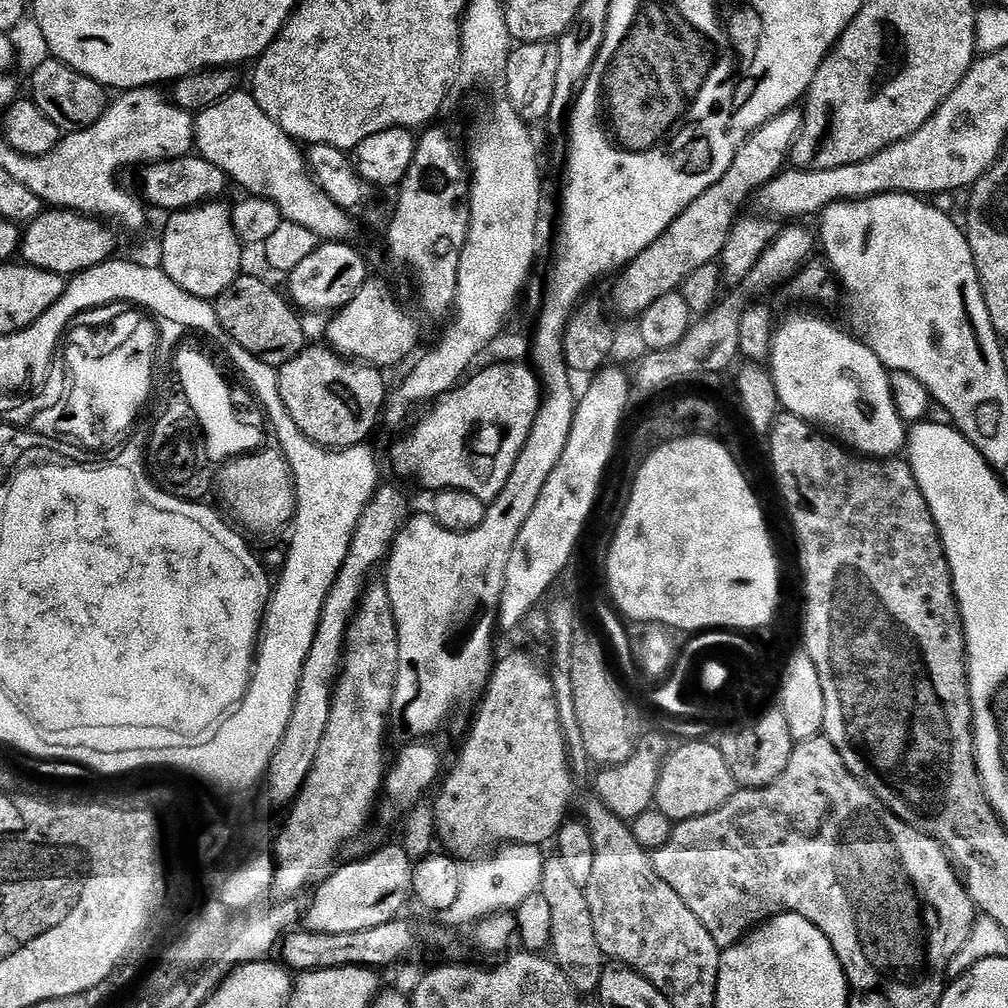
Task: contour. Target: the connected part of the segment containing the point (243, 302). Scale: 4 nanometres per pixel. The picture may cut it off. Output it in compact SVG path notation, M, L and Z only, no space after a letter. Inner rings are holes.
M240 276L233 284L225 283L214 300L216 320L220 323L221 330L229 336L229 341L255 354L280 352L283 348L290 347L296 339L301 339L301 317L296 317L292 313L293 307L286 304L276 297L276 292L270 285L263 284L256 276Z

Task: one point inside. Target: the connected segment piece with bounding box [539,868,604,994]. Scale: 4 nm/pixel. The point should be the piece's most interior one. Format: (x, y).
(578, 957)

